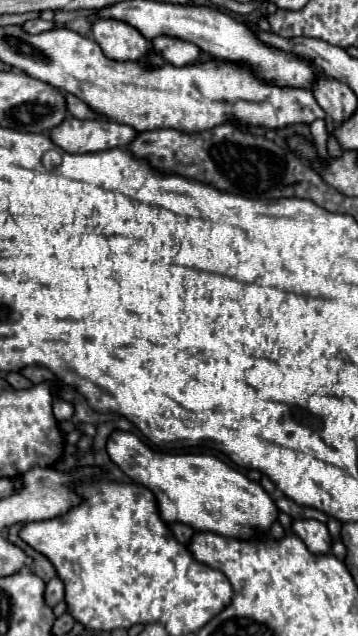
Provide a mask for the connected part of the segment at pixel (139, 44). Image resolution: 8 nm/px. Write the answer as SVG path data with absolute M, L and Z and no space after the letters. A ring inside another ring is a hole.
M97 18L91 32L103 54L111 60L141 60L149 50L143 34L121 20Z

